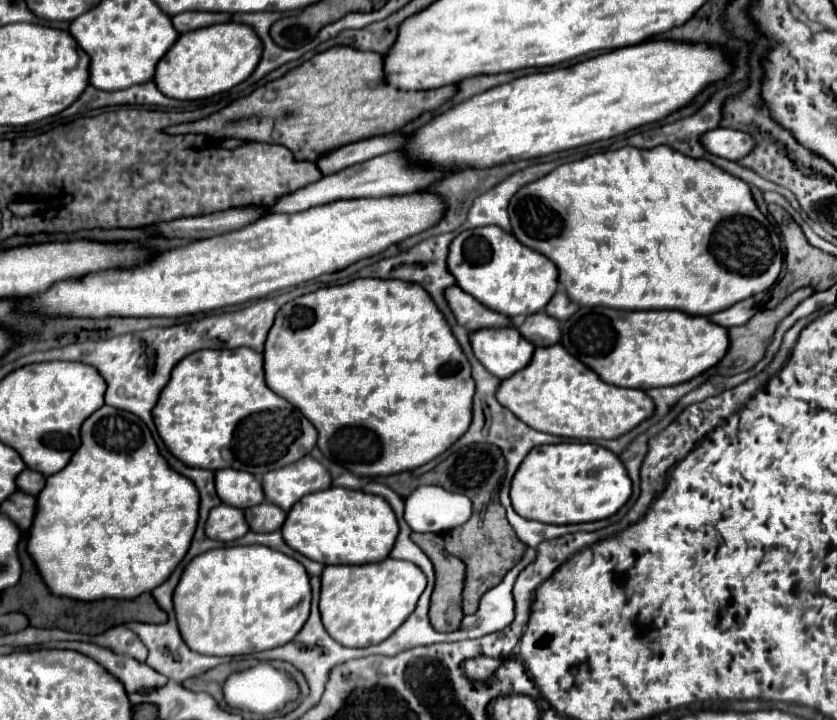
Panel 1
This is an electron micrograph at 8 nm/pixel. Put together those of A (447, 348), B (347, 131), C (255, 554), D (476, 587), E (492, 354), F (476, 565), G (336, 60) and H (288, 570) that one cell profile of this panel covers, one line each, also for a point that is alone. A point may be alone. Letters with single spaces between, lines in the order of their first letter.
A
B G
C H
D F
E

